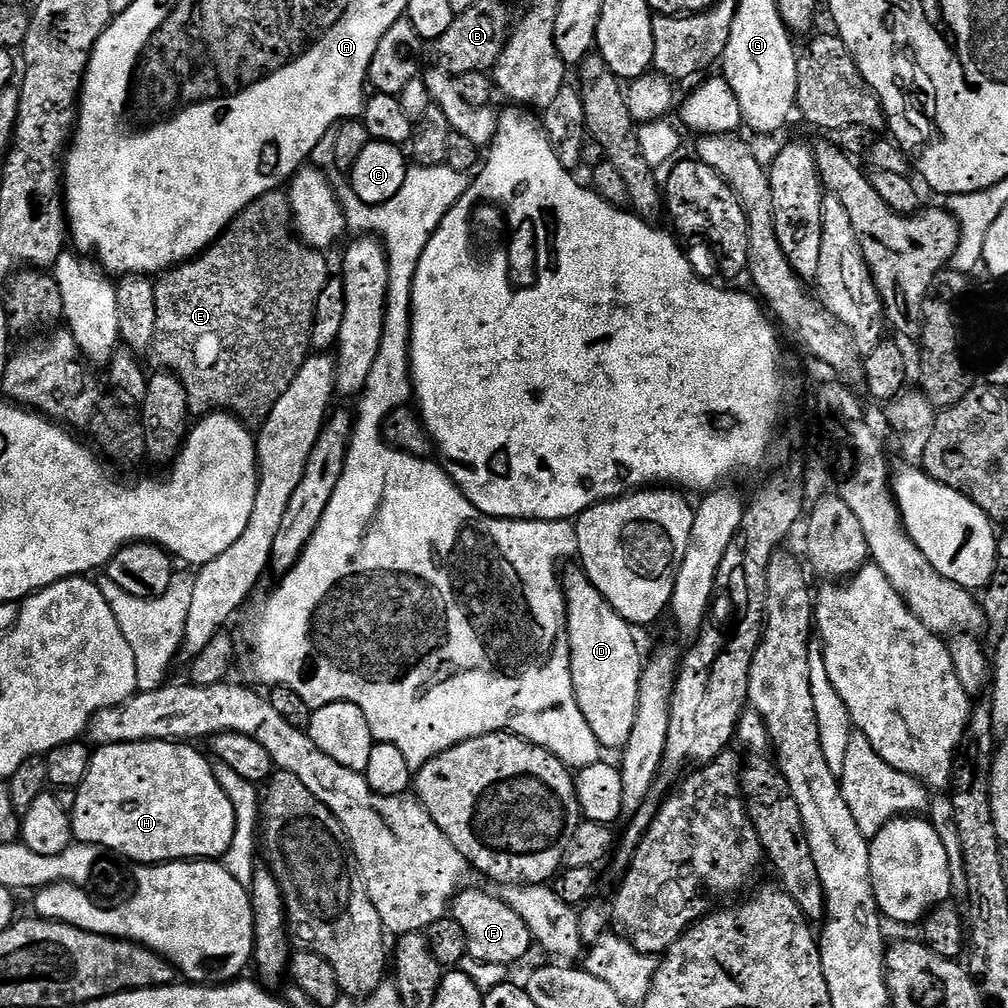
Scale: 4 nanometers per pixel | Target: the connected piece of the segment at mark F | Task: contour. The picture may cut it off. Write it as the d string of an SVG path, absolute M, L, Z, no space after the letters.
M468 888L457 892L450 905L450 916L462 926L466 934L468 956L484 964L516 964L531 948L534 941L526 922L499 895L491 896L480 888Z

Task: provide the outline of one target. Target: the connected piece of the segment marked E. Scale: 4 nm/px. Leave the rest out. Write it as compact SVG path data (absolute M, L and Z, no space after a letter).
M277 190L262 194L262 198L250 202L250 206L246 206L246 210L242 210L232 219L225 232L209 248L204 249L199 256L178 264L175 268L167 269L155 281L158 322L154 322L154 342L151 351L156 352L157 358L164 363L161 365L174 373L186 388L188 411L193 417L203 418L211 416L214 412L226 412L248 426L262 425L266 422L266 418L270 418L278 398L282 398L290 382L298 378L298 370L302 370L302 366L313 351L314 306L318 306L318 294L322 294L322 286L326 286L326 282L330 279L328 260L324 256L327 255L323 251L309 248L298 239L292 222L292 209L288 206L287 191Z

